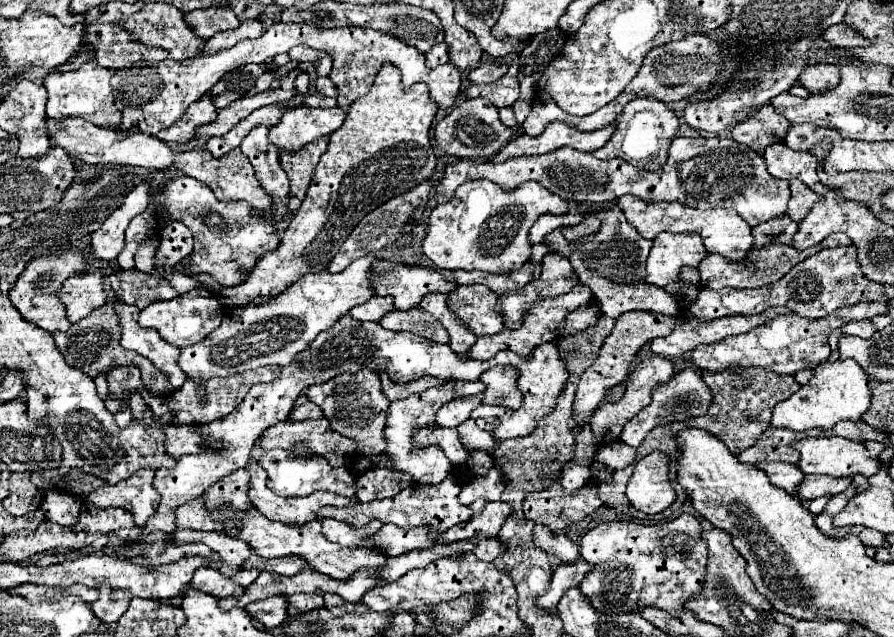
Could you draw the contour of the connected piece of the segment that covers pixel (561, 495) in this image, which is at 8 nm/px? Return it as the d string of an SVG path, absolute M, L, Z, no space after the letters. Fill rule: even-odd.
M557 473L557 475L549 481L549 487L547 487L547 489L527 493L527 497L525 497L525 501L523 501L523 513L525 513L525 519L531 519L531 521L537 523L537 525L545 525L545 527L549 527L553 533L557 533L557 531L565 529L565 525L583 521L585 517L593 515L601 505L603 505L603 501L601 501L599 495L597 495L597 483L595 483L595 481L589 481L589 483L587 483L585 487L581 487L579 491L573 491L573 493L565 495L565 489L563 489L563 485L561 485L561 473Z

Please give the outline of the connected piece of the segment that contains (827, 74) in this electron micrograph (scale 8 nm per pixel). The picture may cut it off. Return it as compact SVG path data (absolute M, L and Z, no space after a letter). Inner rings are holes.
M815 63L807 65L799 77L801 85L811 91L827 91L829 87L835 87L839 79L839 65L833 63Z

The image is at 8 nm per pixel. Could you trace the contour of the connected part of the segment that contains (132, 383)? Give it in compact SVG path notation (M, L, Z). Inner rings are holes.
M121 365L121 367L113 367L107 375L107 383L109 383L109 393L113 395L113 399L121 401L121 411L129 409L129 403L125 399L125 391L127 389L143 389L147 393L151 393L149 389L145 389L143 379L141 379L141 371L137 367L131 365Z

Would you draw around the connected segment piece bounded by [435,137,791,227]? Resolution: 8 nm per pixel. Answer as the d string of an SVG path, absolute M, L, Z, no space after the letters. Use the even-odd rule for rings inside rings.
M675 137L669 147L667 163L657 171L637 169L623 159L601 161L591 153L571 147L561 147L545 155L515 157L499 165L461 159L447 165L441 183L435 187L437 203L447 203L453 199L455 189L469 179L489 179L503 191L515 191L525 181L535 181L547 187L553 195L573 201L609 201L613 197L621 197L623 193L631 193L645 203L677 201L693 209L735 209L751 227L755 227L755 223L763 223L765 219L783 215L791 197L789 181L769 175L759 153L727 137Z

